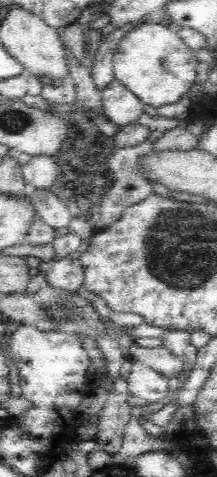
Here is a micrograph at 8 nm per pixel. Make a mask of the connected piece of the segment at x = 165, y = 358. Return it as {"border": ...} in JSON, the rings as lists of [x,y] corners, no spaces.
{"border":[[[132,343],[127,349],[132,360],[139,362],[143,367],[151,368],[167,379],[180,378],[183,362],[168,348],[144,348]]]}

